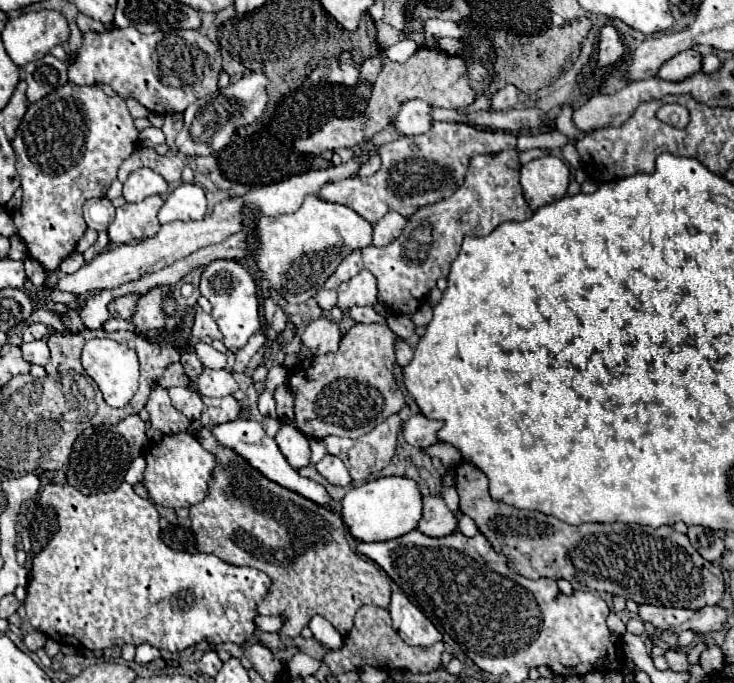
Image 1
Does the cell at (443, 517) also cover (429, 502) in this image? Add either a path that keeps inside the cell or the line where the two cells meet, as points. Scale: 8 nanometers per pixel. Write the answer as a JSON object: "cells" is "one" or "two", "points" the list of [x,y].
{"cells":"one","points":[[438,508]]}

